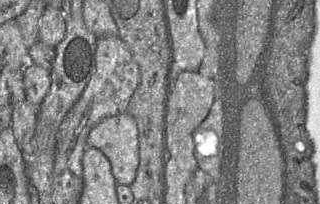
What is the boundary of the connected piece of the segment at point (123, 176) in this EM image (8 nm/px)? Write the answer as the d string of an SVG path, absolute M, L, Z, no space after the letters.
M124 112L100 121L89 132L87 145L100 150L108 158L118 184L130 185L134 181L139 164L139 150L138 128L132 115Z

